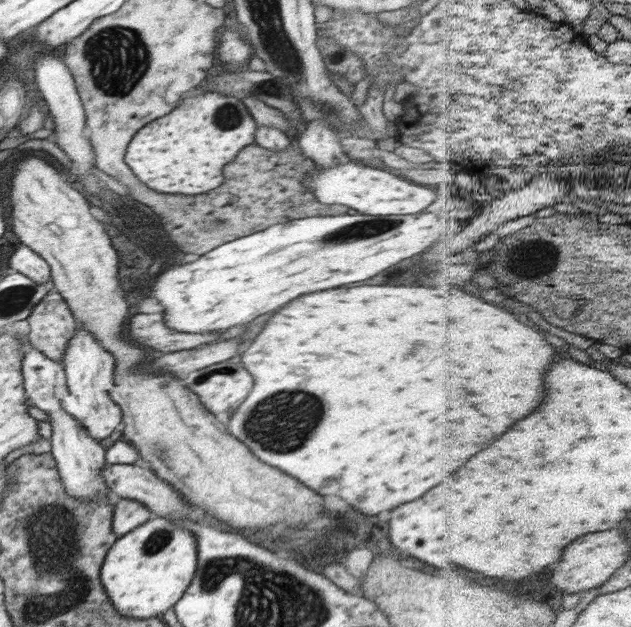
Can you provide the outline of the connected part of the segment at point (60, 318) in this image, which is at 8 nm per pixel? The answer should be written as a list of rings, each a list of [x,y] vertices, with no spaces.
[[[53,290],[45,294],[30,312],[25,319],[30,326],[26,340],[34,350],[63,365],[64,352],[78,326],[66,300]]]

